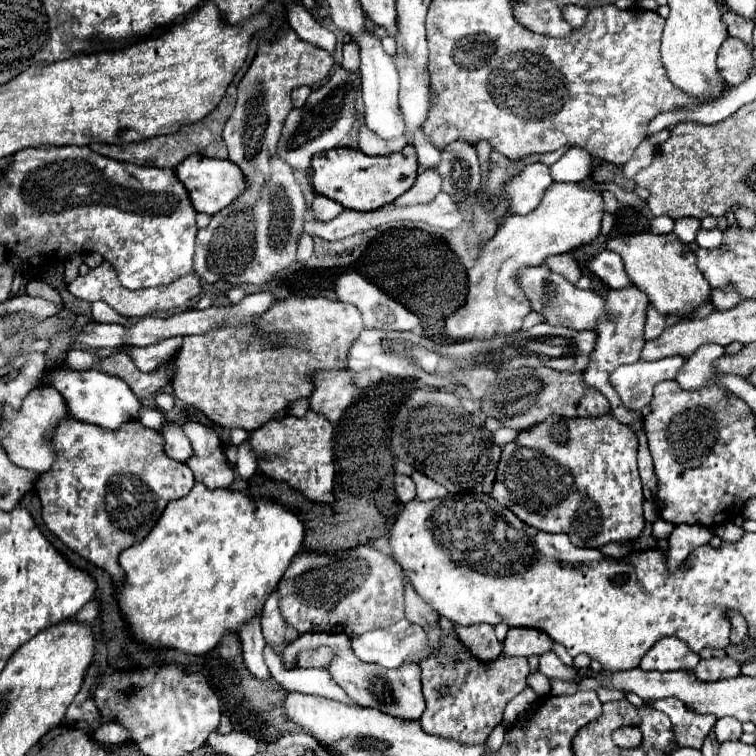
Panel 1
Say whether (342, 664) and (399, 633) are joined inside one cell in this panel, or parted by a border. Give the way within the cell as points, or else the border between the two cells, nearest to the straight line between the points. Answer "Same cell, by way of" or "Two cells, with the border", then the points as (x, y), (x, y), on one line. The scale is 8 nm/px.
Two cells, with the border (349, 637), (348, 642), (351, 653), (354, 653), (355, 657), (358, 657), (362, 662), (379, 664), (389, 669), (399, 668), (408, 660), (416, 662)

